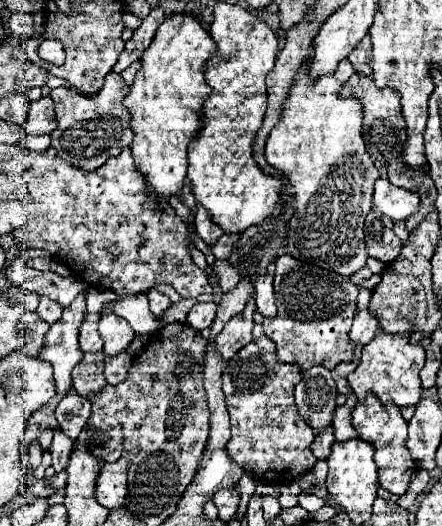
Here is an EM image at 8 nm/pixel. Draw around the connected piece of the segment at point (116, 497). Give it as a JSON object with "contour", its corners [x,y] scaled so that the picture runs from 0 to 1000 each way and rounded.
{"contour":[[[269,873],[260,880],[229,880],[219,922],[215,922],[215,949],[242,964],[265,968],[278,964],[287,945],[287,876]]]}

